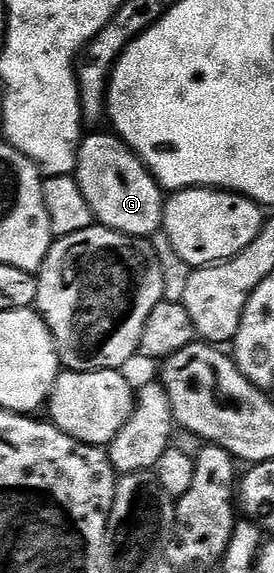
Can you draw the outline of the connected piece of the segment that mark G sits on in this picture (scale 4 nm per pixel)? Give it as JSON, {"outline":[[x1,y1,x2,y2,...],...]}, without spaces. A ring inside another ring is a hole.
{"outline":[[95,133,92,137,87,135,80,140,79,162,75,165,75,173,81,191,85,191,85,199,89,199,89,207,93,207,98,224,130,237,154,238,154,233,158,234,163,227,164,190,159,188,143,160,119,136,107,133]]}

